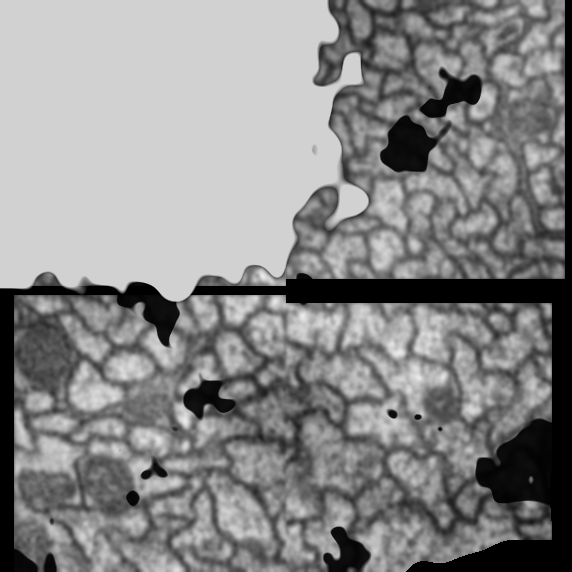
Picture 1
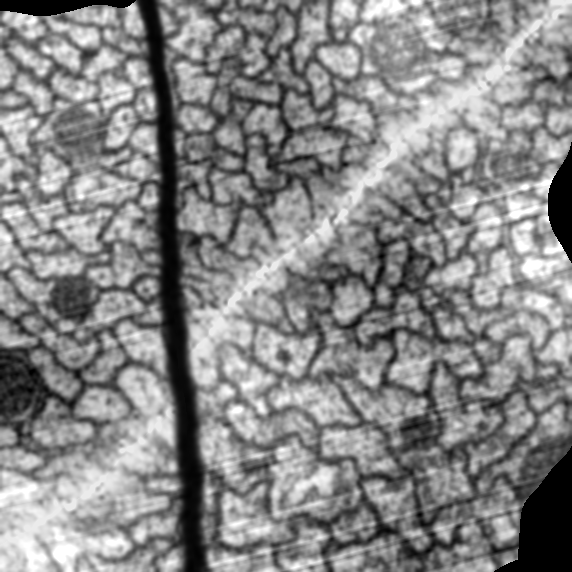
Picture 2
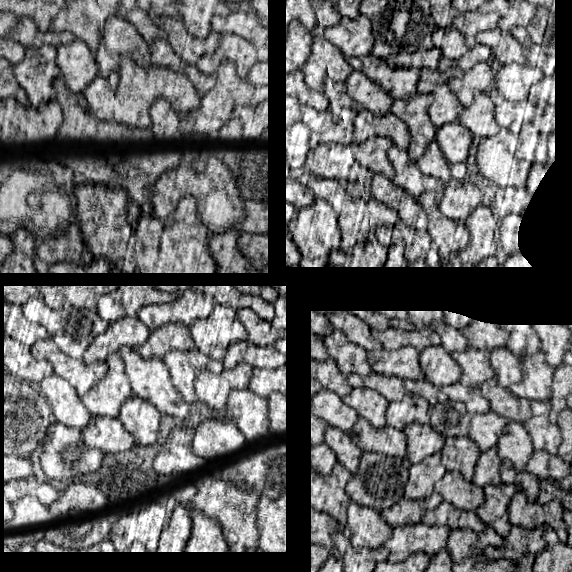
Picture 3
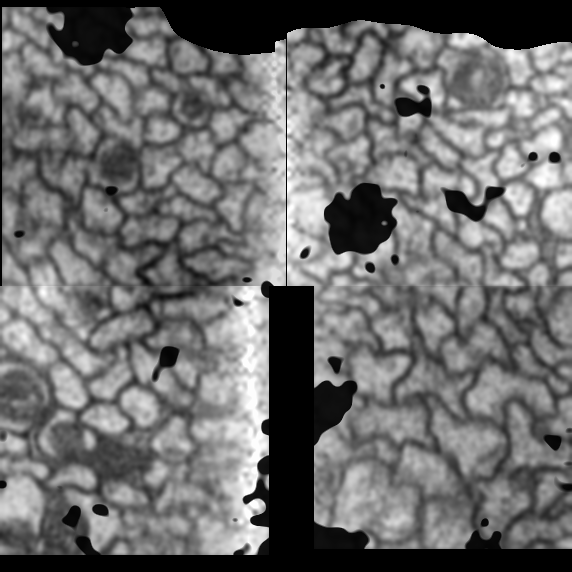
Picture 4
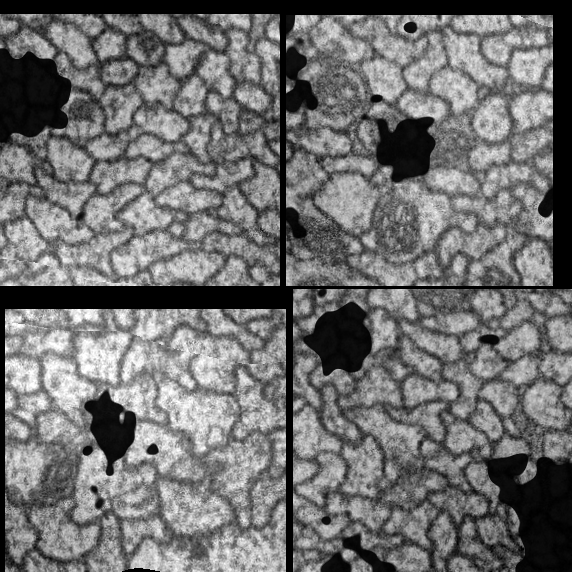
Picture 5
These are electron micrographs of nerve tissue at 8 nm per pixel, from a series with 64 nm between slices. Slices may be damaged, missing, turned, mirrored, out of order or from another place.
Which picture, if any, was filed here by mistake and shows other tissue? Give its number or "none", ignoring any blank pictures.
none

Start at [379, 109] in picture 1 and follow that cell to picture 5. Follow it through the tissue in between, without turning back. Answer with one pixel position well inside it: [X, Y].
[429, 416]

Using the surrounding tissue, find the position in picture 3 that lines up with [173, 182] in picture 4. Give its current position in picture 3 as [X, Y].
[437, 493]

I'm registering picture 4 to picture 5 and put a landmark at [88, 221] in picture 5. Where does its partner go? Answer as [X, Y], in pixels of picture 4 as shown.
[113, 276]

